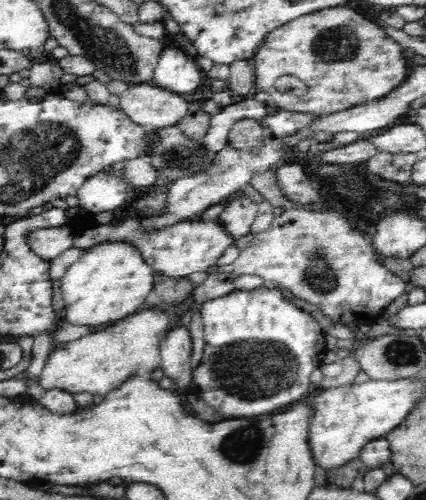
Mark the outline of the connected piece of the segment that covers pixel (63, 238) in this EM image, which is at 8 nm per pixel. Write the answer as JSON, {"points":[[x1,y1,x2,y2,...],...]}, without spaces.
{"points":[[72,228,42,229,32,233,27,240,31,250,46,262,72,248,75,232]]}

